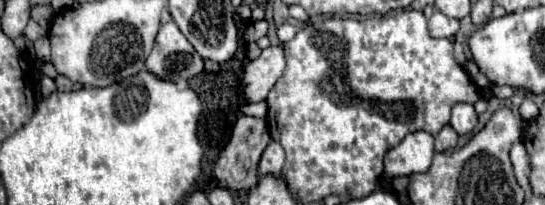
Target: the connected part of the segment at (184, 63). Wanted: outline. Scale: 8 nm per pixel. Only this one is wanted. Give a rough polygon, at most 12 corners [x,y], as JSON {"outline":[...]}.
{"outline":[[173,22],[159,28],[145,66],[179,82],[203,72],[203,58]]}

